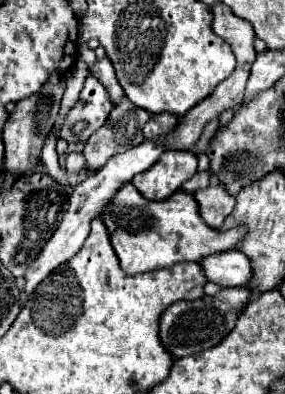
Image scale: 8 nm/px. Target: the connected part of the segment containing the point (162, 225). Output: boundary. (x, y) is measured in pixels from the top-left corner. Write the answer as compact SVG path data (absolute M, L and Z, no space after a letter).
M125 184L125 188L113 196L105 214L101 214L101 220L109 226L115 254L119 256L121 268L127 274L153 272L179 262L201 262L211 254L235 250L237 244L247 236L245 224L225 232L205 224L197 200L185 190L179 190L165 202L149 202L141 198L131 184Z

